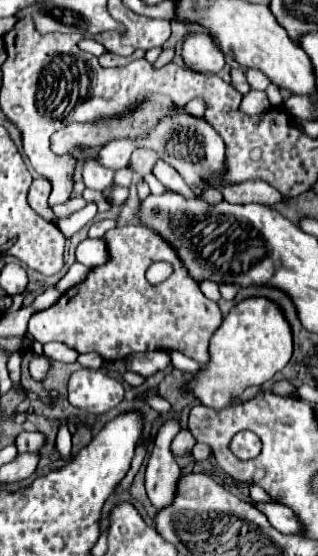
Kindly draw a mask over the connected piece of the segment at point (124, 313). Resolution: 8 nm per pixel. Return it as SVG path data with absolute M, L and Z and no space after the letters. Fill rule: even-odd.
M115 227L105 233L105 241L109 247L109 261L101 267L95 267L89 271L87 279L69 289L67 293L61 295L61 299L39 313L35 313L29 319L29 335L39 341L39 343L49 343L49 341L59 341L75 349L77 353L97 353L103 357L103 361L119 361L127 359L133 353L145 353L145 351L179 351L197 363L205 365L209 361L209 339L211 335L219 329L223 321L223 313L219 305L211 299L207 299L197 281L187 273L183 261L175 253L175 247L167 243L157 231L151 231L147 227ZM153 261L171 261L173 273L169 279L165 279L159 285L151 285L145 279L145 271Z

